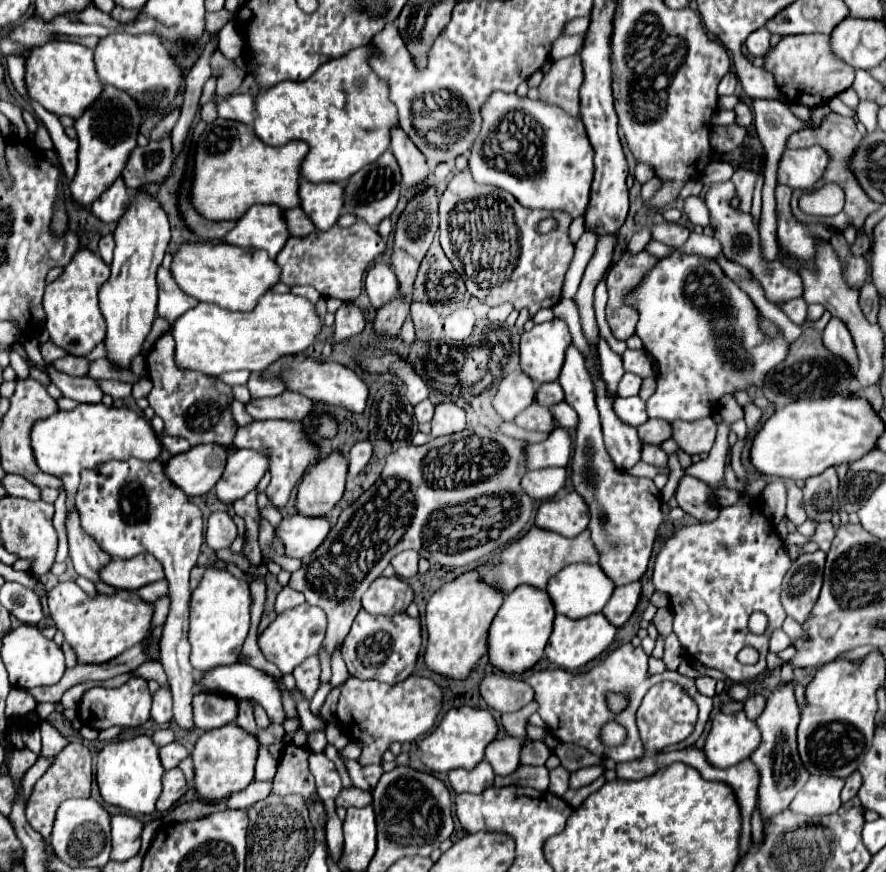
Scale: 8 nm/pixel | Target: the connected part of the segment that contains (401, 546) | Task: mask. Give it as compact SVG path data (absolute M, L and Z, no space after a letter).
M475 428L433 438L425 446L401 446L387 456L381 478L339 514L323 544L313 554L301 558L301 568L293 572L289 580L289 586L301 592L309 604L315 604L327 612L329 628L323 648L331 656L349 634L349 628L361 610L361 596L373 584L373 580L381 576L395 554L415 550L433 564L471 568L477 564L477 560L485 560L485 556L491 556L495 550L503 548L523 530L533 514L533 500L521 492L519 484L521 476L525 474L523 446L525 442L521 440L491 432L489 428Z

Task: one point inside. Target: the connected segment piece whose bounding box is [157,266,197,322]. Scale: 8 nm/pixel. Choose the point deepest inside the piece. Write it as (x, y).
(173, 302)

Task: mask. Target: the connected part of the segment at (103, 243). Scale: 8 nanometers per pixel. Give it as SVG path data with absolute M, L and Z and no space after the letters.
M105 234L105 236L99 240L99 256L103 258L105 264L111 264L111 260L113 260L113 248L115 248L113 234Z

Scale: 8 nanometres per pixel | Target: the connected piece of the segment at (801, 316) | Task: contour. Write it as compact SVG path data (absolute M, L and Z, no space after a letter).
M793 298L781 304L781 310L789 316L789 320L797 326L803 326L803 322L807 320L807 302L803 298Z

